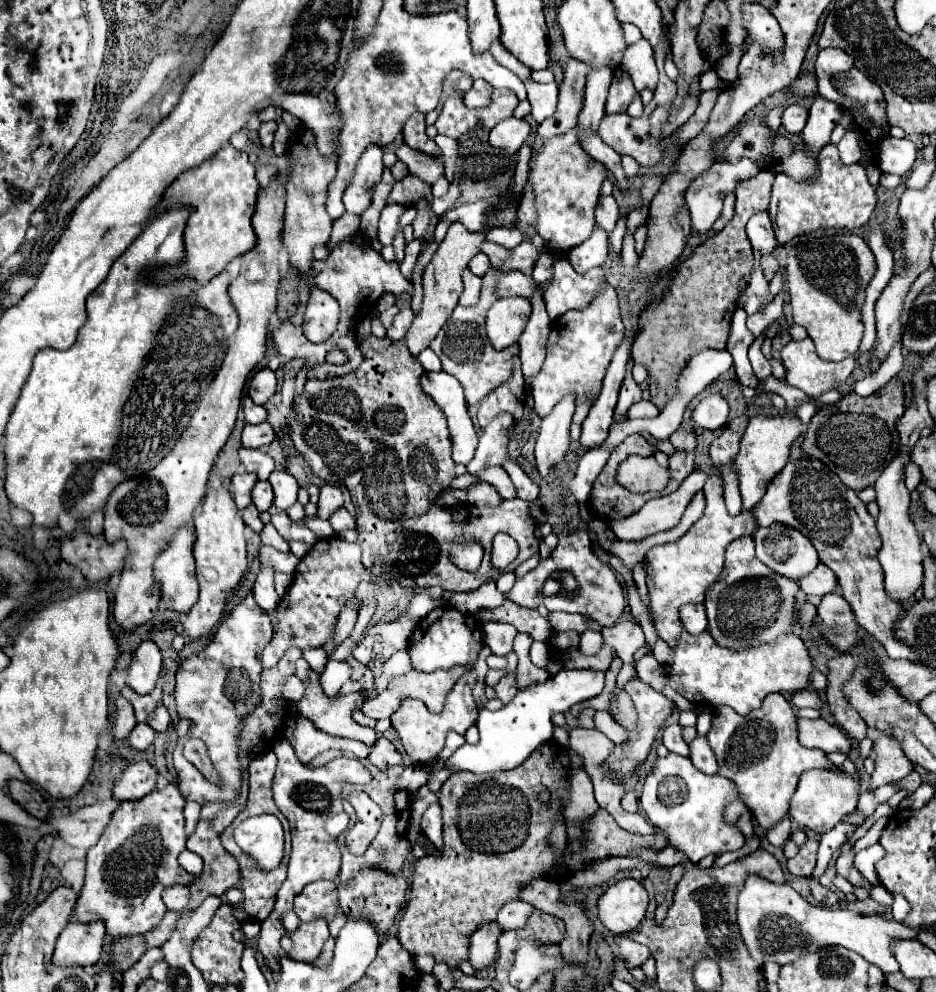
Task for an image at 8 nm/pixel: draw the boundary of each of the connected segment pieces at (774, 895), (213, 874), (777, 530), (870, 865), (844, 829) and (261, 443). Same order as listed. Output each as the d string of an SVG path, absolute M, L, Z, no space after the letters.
M751 875L739 893L737 925L749 955L759 965L767 961L785 965L785 963L793 963L795 959L799 959L807 951L813 951L815 947L841 945L863 955L869 963L877 965L883 973L900 971L900 966L890 949L891 941L915 939L915 931L917 931L911 927L903 927L893 919L887 919L879 911L871 915L859 915L847 909L835 911L835 909L811 905L791 885L787 883L779 885L759 875Z
M205 801L205 803L201 805L201 817L199 817L197 829L195 829L195 833L193 833L193 835L189 837L189 841L187 841L187 849L195 851L197 855L201 855L201 857L205 859L205 869L203 869L203 873L201 873L199 877L195 877L195 879L189 883L191 899L189 899L189 903L187 903L185 909L195 909L195 907L199 907L207 895L217 895L217 897L225 895L225 891L231 889L231 887L235 887L237 881L239 881L239 867L237 867L235 859L225 851L225 847L221 845L221 841L219 841L219 837L215 835L215 831L211 831L211 819L215 817L215 811L217 811L217 803L207 803L207 801Z
M785 525L759 527L753 533L757 557L775 573L799 581L809 575L817 563L817 551L807 537Z
M877 843L877 845L871 845L863 851L859 851L855 855L855 867L861 871L861 875L865 879L869 879L873 885L879 885L879 877L877 877L877 871L875 871L875 865L877 861L881 861L885 857L885 849Z
M839 823L835 829L827 831L821 835L821 847L819 847L819 853L817 853L817 867L813 871L813 877L817 879L829 865L833 853L837 851L837 847L841 847L849 835L855 831L853 825L845 825L845 823Z
M267 421L259 425L245 425L243 429L243 447L261 449L273 441L273 429Z

